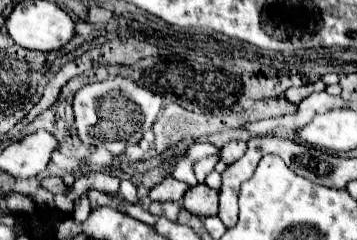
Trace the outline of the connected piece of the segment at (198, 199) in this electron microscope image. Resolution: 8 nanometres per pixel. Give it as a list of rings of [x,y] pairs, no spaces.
[[[198,183],[186,191],[182,205],[198,217],[210,217],[210,215],[218,215],[218,199],[220,199],[218,191],[210,189],[204,183]]]

